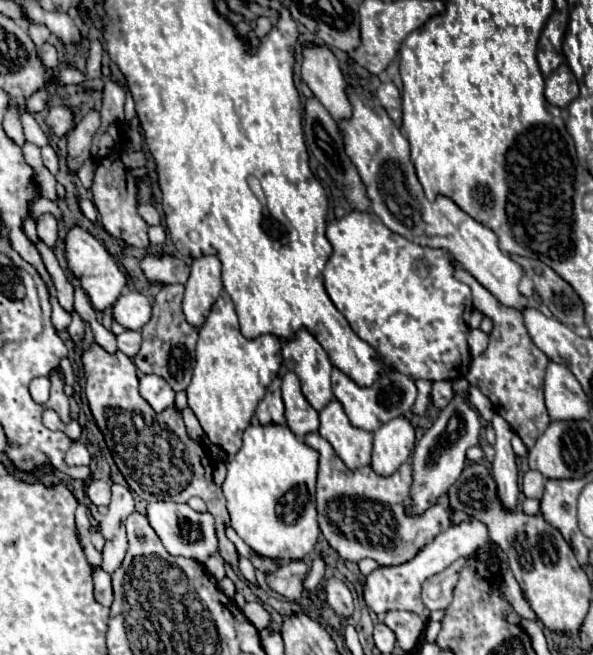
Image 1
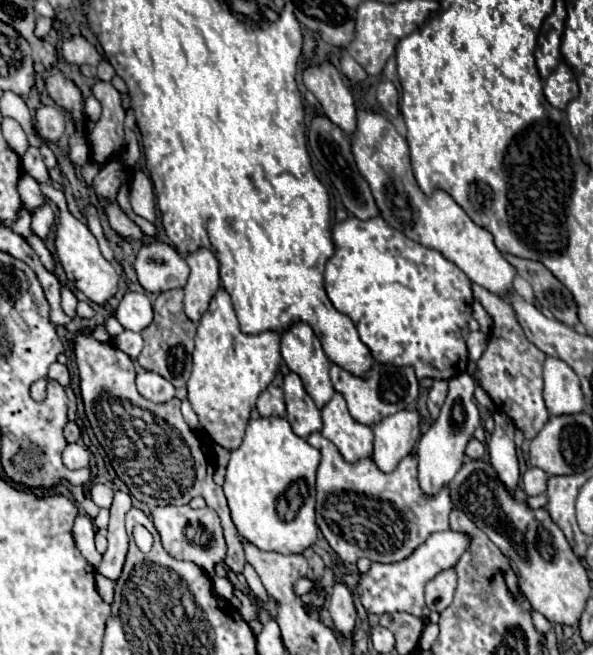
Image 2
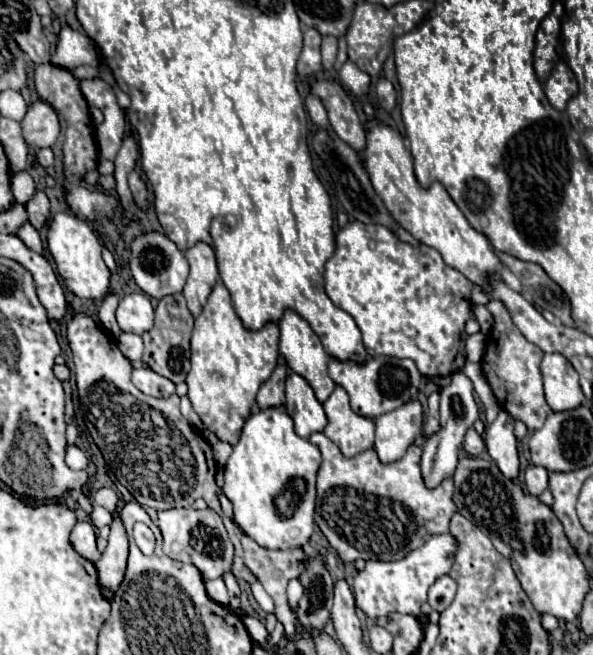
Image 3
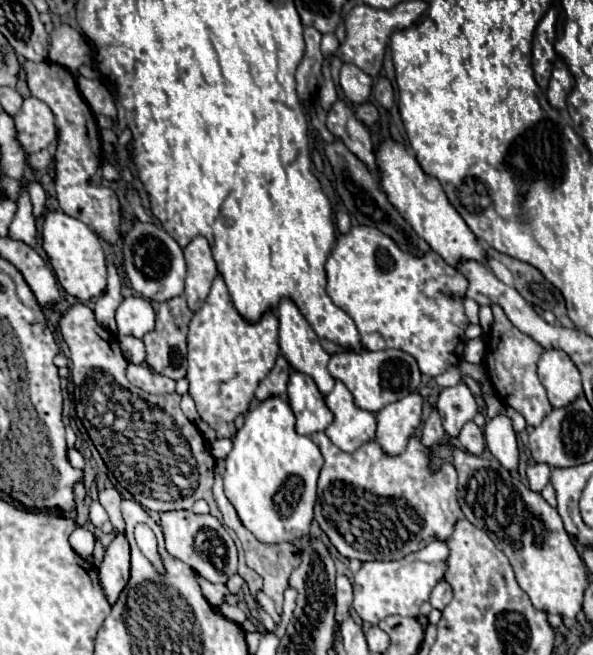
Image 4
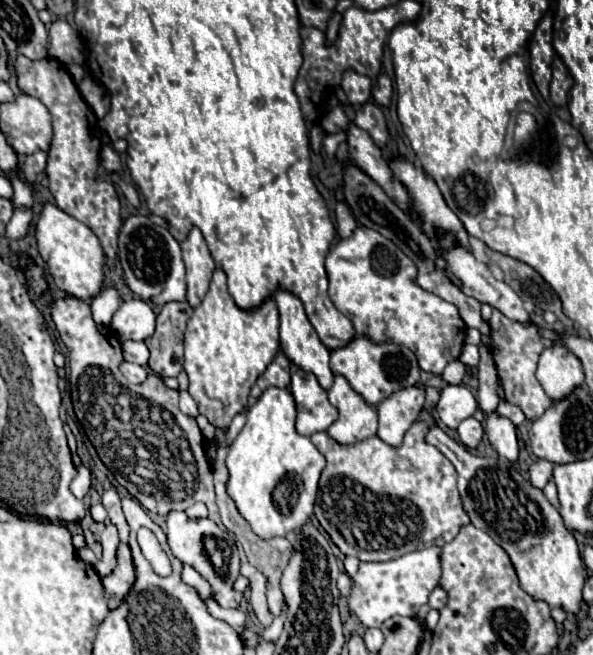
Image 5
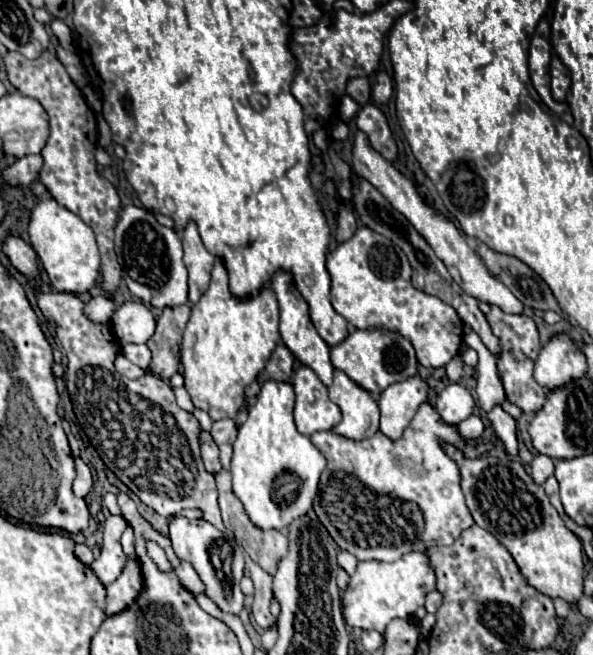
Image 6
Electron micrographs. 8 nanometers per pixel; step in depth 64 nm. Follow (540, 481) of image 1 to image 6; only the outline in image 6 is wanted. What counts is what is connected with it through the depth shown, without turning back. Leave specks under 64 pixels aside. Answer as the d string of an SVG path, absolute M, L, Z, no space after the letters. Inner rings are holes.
M536 454L530 466L532 466L532 478L536 484L544 484L544 480L554 474L554 462L550 456Z

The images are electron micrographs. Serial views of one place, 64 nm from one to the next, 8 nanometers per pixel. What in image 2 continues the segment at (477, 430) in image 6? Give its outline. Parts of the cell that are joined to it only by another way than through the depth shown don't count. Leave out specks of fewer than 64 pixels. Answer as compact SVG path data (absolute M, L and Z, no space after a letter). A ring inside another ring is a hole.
M472 438L470 444L466 446L466 456L468 458L482 458L484 452L486 452L486 446L480 440L476 440L476 438Z

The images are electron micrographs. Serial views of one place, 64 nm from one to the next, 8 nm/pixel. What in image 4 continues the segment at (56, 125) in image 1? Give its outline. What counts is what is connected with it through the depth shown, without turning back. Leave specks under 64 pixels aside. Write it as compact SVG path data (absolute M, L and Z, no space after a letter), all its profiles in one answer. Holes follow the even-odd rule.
M24 98L20 112L12 116L16 126L16 140L28 152L40 152L56 140L56 126L52 110L38 98Z

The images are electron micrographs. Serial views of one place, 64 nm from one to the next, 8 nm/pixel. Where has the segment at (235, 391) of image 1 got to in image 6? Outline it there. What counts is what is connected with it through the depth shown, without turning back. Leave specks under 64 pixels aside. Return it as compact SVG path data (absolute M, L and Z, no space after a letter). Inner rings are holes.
M218 258L212 268L210 286L200 300L192 304L192 314L182 336L184 388L194 406L208 412L214 420L234 418L244 406L244 388L262 372L278 340L278 302L270 282L254 296L236 298L228 288L224 260Z

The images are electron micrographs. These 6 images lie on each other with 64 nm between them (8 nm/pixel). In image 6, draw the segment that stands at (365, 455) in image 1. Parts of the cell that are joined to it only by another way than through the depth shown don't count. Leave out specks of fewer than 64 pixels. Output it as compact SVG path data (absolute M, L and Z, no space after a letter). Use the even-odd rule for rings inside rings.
M334 370L334 382L328 392L330 400L342 410L342 422L334 426L336 434L352 440L364 440L378 430L380 408L376 398L350 380L342 370Z

